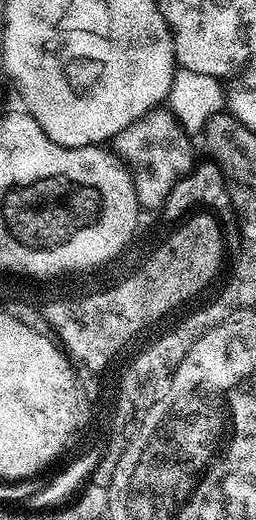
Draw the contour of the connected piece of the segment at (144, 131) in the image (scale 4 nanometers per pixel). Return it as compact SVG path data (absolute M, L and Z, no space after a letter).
M167 108L153 110L146 118L134 122L113 139L113 149L127 165L135 195L144 211L162 211L170 190L195 166L197 157L191 151L190 141L192 139Z

